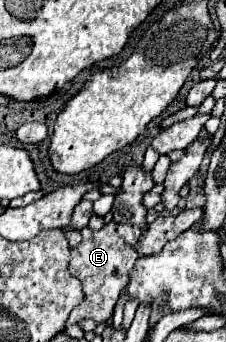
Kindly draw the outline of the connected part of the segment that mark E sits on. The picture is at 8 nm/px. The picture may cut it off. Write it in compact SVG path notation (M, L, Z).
M110 221L100 231L92 231L92 229L84 227L80 233L82 233L82 243L72 249L72 259L70 259L68 271L82 281L84 301L70 313L68 321L70 321L70 325L78 323L80 319L94 319L96 323L104 323L112 318L118 295L128 285L128 271L134 267L138 255L116 233L114 221Z

